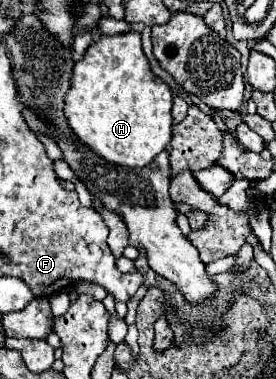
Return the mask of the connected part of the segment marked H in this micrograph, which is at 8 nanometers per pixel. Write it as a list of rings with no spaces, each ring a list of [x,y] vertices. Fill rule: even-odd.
[[[125,32],[101,36],[85,50],[81,62],[73,66],[63,114],[77,138],[95,154],[119,166],[143,168],[171,142],[171,106],[173,92],[151,74],[141,50],[141,34]]]

